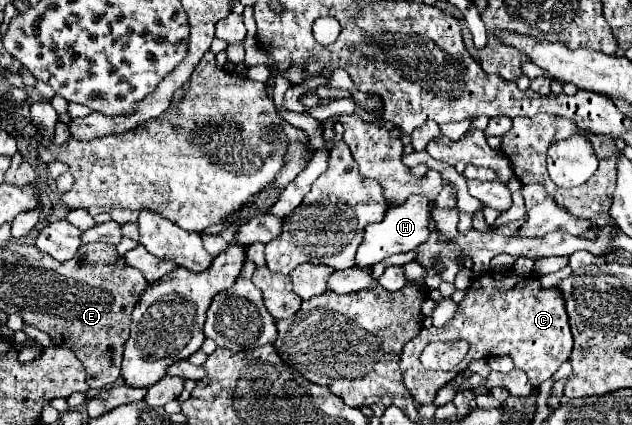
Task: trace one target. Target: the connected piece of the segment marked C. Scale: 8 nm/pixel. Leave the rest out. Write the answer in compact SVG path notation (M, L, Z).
M512 271L506 273L484 273L476 277L470 285L468 295L460 301L458 315L446 327L422 327L420 335L404 347L402 353L402 377L404 385L412 393L416 401L432 401L422 399L434 397L438 391L436 375L422 375L420 355L422 349L432 341L448 341L448 339L466 339L470 343L470 351L466 359L460 363L458 371L464 371L468 363L482 357L502 357L508 355L514 361L516 369L522 369L534 387L540 387L542 381L550 379L558 367L572 353L572 333L568 325L568 315L564 309L564 299L556 287L542 289L540 279L534 275L520 277Z

